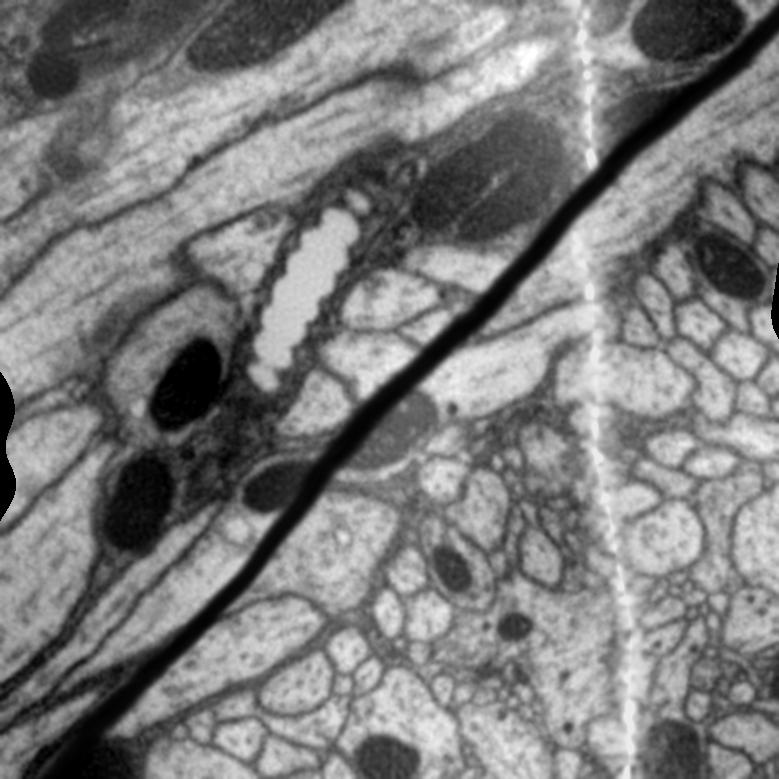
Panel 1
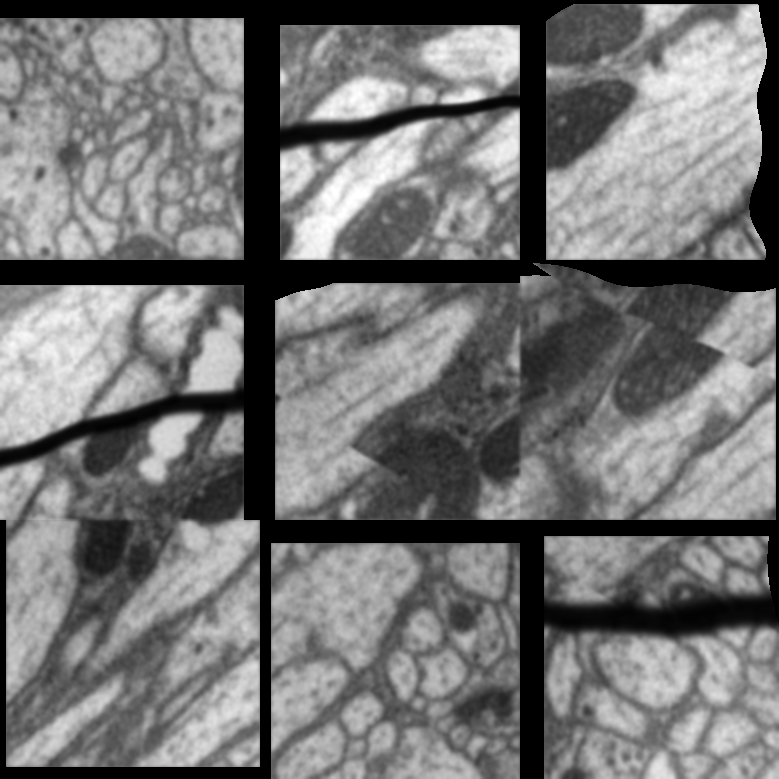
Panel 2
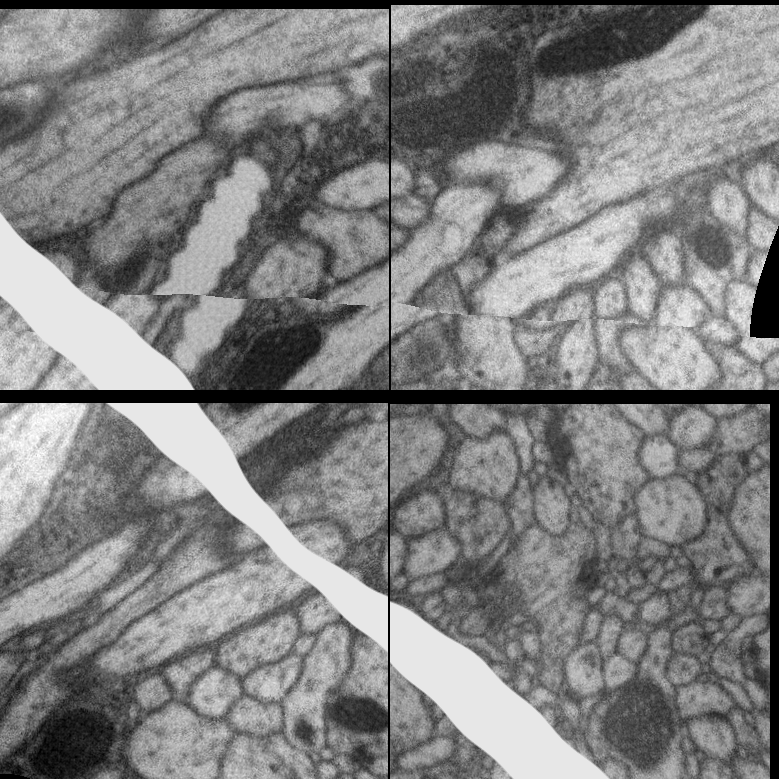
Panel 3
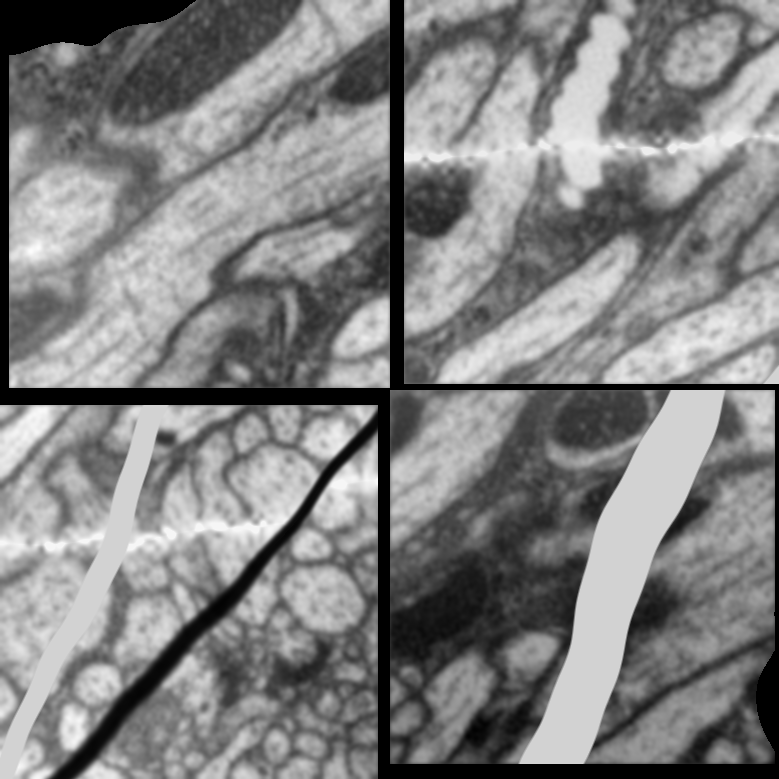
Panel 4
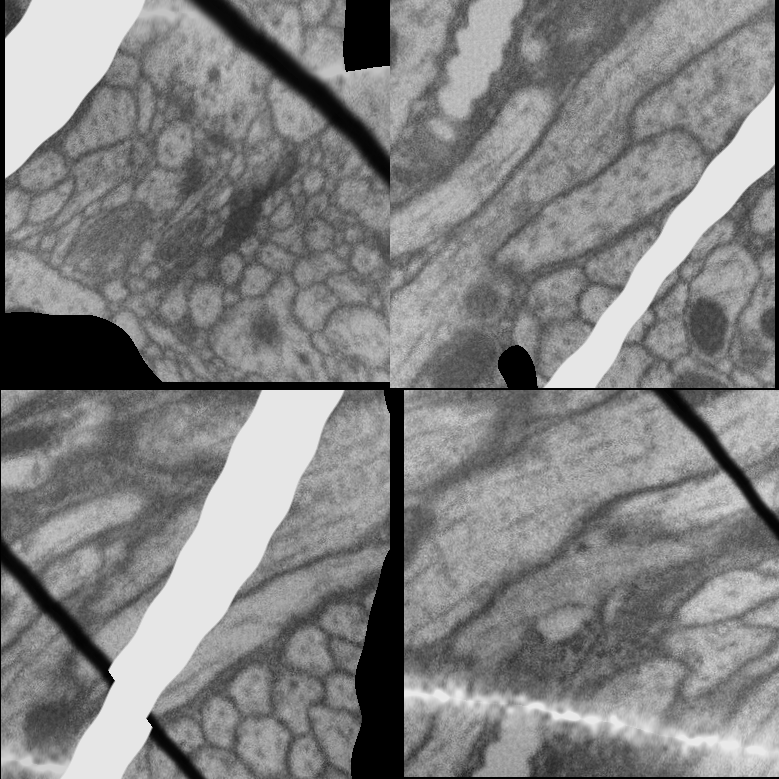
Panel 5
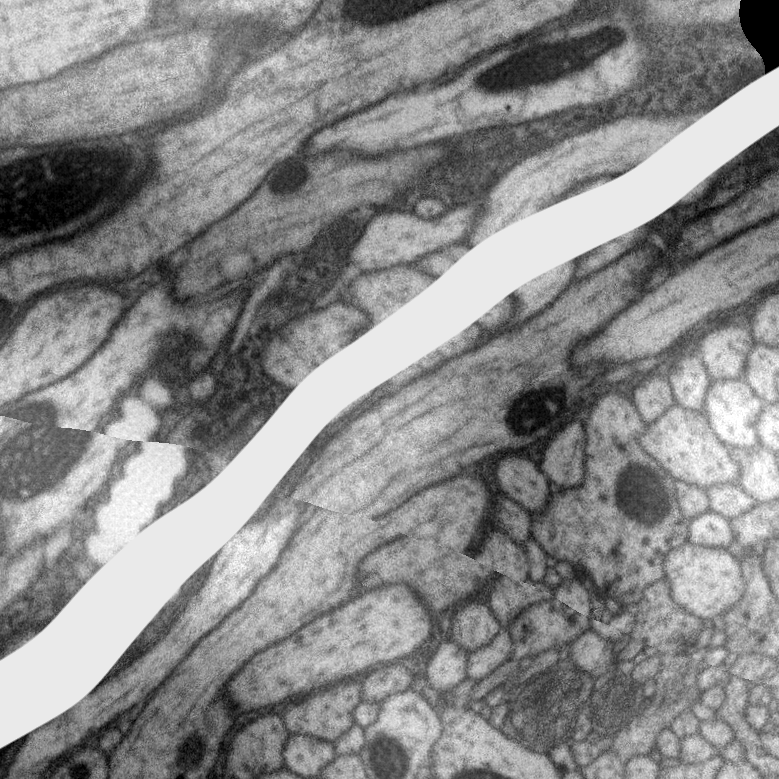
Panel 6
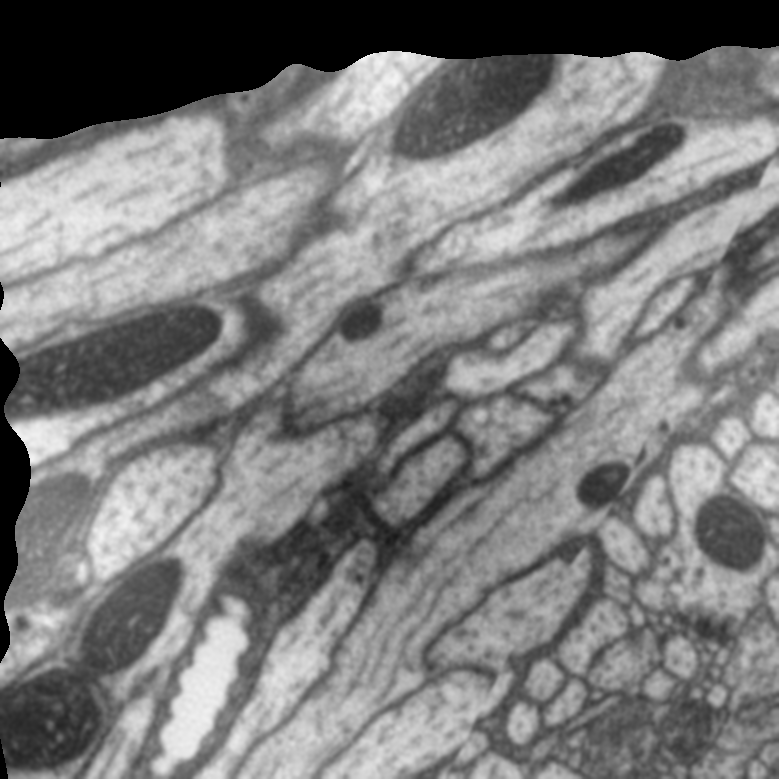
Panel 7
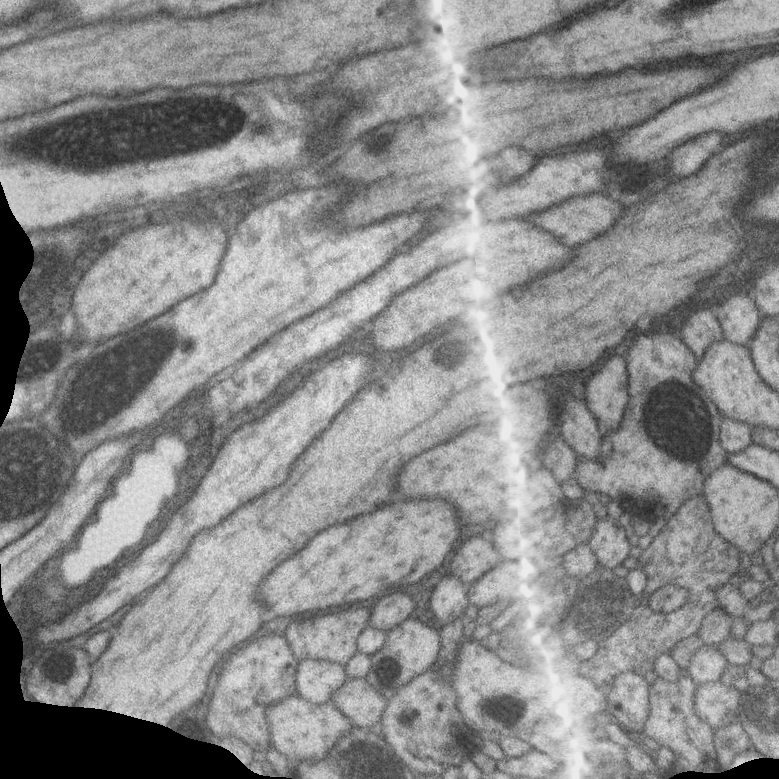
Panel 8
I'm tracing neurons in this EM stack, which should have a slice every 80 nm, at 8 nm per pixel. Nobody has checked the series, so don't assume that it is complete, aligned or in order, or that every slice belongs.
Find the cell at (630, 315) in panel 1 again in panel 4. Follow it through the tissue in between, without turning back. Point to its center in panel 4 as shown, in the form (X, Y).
(251, 430)

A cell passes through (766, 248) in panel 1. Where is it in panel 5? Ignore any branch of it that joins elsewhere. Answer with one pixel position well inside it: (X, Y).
(352, 658)

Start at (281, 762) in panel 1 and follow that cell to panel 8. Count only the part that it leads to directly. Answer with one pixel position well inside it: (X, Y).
(357, 698)

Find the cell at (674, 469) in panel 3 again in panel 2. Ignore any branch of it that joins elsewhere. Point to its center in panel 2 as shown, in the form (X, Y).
(661, 777)

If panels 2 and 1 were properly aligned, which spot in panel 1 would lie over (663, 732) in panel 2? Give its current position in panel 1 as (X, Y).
(660, 446)

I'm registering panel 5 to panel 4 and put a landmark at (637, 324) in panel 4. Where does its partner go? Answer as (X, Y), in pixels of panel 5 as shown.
(524, 206)

